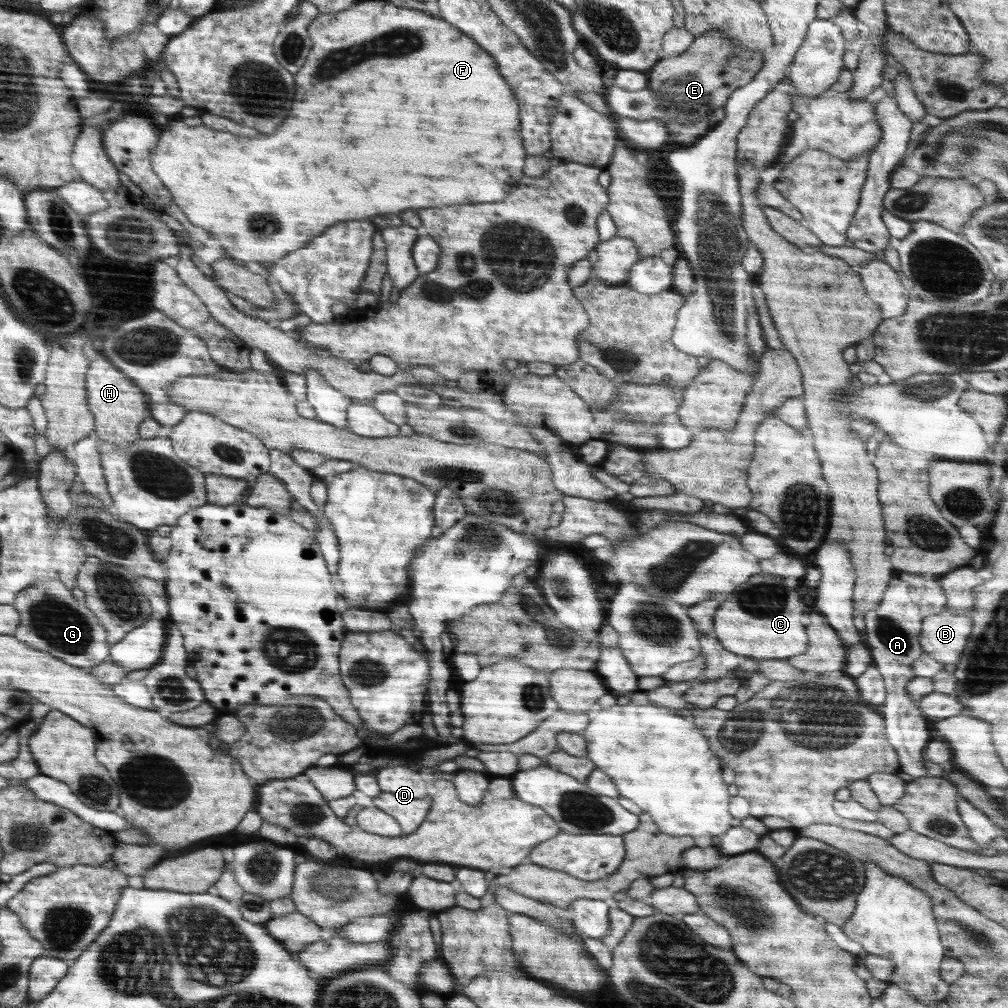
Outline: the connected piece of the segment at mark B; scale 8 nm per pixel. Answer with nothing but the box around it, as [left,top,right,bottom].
[920,614,972,664]

